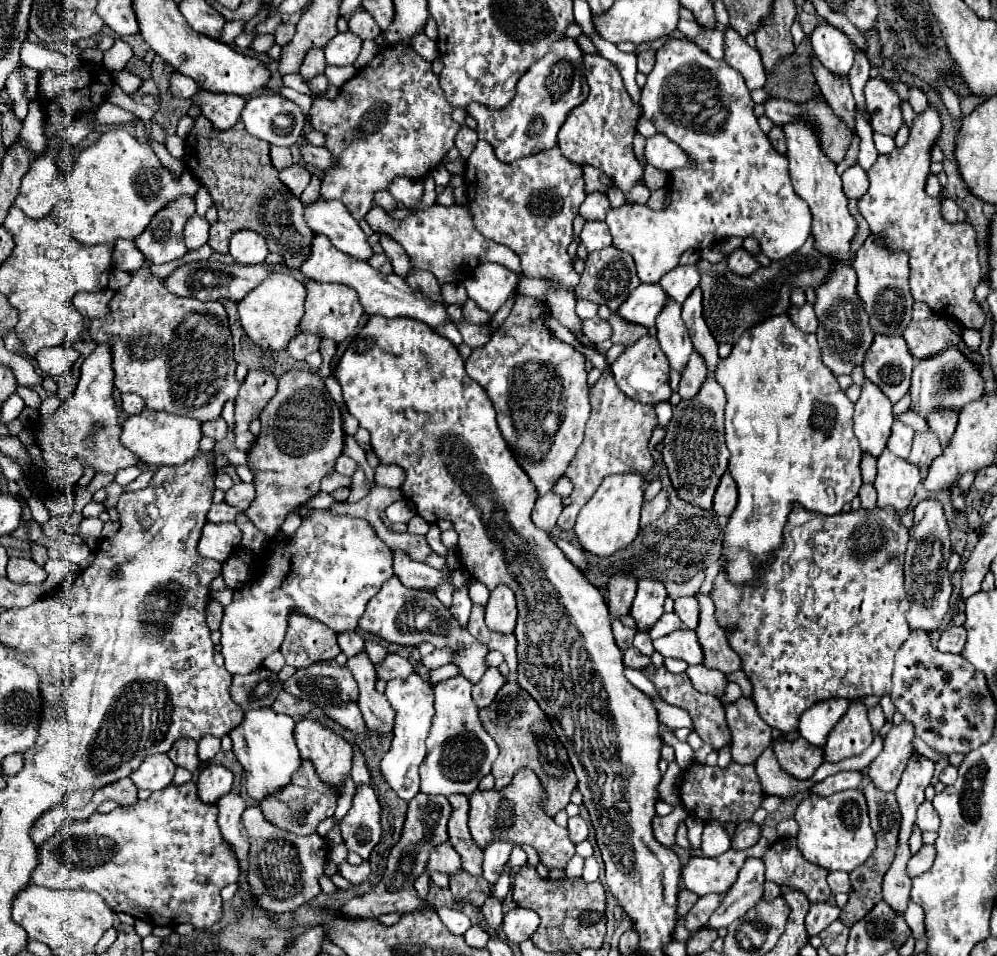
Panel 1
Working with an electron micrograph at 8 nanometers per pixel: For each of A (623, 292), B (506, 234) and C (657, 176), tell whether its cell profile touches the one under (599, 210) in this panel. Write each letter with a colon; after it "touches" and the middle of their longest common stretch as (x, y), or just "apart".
A: apart
B: touches (581, 203)
C: apart

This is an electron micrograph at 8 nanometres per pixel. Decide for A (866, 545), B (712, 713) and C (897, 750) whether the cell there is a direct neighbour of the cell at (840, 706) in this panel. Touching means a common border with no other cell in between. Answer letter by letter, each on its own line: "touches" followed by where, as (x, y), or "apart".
A: touches (819, 701)
B: apart
C: apart

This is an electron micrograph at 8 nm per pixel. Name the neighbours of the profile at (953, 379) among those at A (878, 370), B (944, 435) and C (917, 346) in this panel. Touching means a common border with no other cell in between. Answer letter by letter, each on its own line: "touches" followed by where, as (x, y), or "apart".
A: touches (911, 376)
B: touches (942, 409)
C: touches (936, 352)

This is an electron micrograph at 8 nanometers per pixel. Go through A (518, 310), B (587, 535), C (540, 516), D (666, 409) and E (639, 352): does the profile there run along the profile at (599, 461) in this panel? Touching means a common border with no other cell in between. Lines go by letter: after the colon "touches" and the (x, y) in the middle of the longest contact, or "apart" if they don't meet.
A: touches (583, 431)
B: touches (598, 487)
C: touches (558, 518)
D: touches (656, 415)
E: touches (626, 394)

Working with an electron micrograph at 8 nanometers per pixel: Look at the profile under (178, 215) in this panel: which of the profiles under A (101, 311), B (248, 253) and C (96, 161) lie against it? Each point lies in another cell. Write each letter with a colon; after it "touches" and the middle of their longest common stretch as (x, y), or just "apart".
A: apart
B: apart
C: touches (160, 209)

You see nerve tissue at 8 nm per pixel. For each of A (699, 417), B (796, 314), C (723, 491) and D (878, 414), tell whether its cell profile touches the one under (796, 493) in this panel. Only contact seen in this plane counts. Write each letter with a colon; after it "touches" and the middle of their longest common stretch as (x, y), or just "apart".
A: touches (724, 418)
B: touches (797, 325)
C: touches (737, 492)
D: touches (853, 429)

